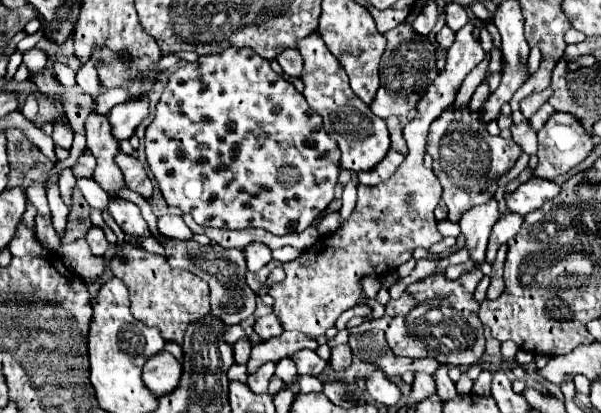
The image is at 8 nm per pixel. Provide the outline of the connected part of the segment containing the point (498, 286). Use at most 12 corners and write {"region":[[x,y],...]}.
{"region":[[501,245],[493,263],[487,299],[497,299],[503,289],[507,245]]}

